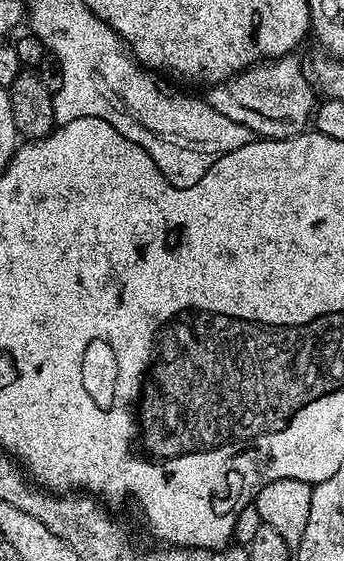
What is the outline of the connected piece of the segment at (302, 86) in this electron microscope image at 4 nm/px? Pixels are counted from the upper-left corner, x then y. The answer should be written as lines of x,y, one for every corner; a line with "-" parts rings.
295,56
257,62
236,72
224,82
216,82
205,94
205,100
221,116
245,124
252,135
263,140
293,138
308,129
317,105
317,90
312,79
299,67

